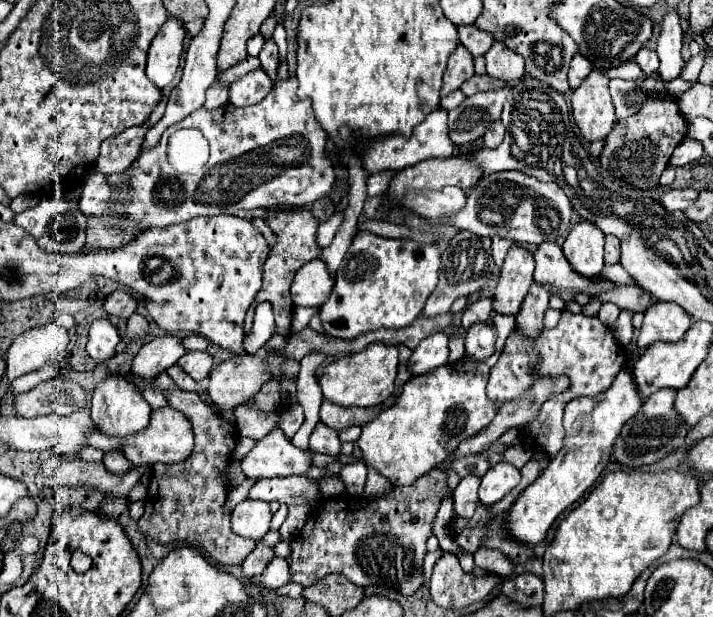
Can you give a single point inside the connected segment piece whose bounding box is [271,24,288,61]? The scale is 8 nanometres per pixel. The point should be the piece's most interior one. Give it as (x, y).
(279, 35)

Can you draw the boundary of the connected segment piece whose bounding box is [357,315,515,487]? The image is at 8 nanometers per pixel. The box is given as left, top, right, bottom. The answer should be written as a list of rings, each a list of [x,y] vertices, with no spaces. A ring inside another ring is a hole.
[[[495,315],[495,327],[499,329],[497,343],[495,353],[489,359],[475,361],[463,357],[457,361],[457,367],[443,365],[433,373],[409,379],[405,383],[405,395],[399,397],[397,405],[385,409],[373,421],[363,425],[363,433],[357,445],[363,451],[367,465],[377,469],[397,487],[411,485],[417,481],[417,477],[441,467],[461,441],[467,441],[487,429],[499,409],[495,401],[489,401],[485,391],[489,371],[497,363],[509,333],[515,329],[515,317]]]

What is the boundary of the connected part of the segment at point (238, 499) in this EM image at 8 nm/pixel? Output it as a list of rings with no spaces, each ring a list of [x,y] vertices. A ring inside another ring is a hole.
[[[246,478],[243,483],[228,493],[225,506],[228,509],[234,509],[235,506],[247,499],[248,491],[258,478]]]

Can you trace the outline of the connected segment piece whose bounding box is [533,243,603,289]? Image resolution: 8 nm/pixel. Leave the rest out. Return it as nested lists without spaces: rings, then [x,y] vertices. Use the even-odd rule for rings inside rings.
[[[545,243],[539,245],[533,253],[535,257],[535,281],[541,285],[557,285],[563,289],[587,289],[593,285],[601,285],[601,279],[593,277],[581,277],[579,273],[573,273],[569,261],[565,261],[565,255],[557,243]]]

